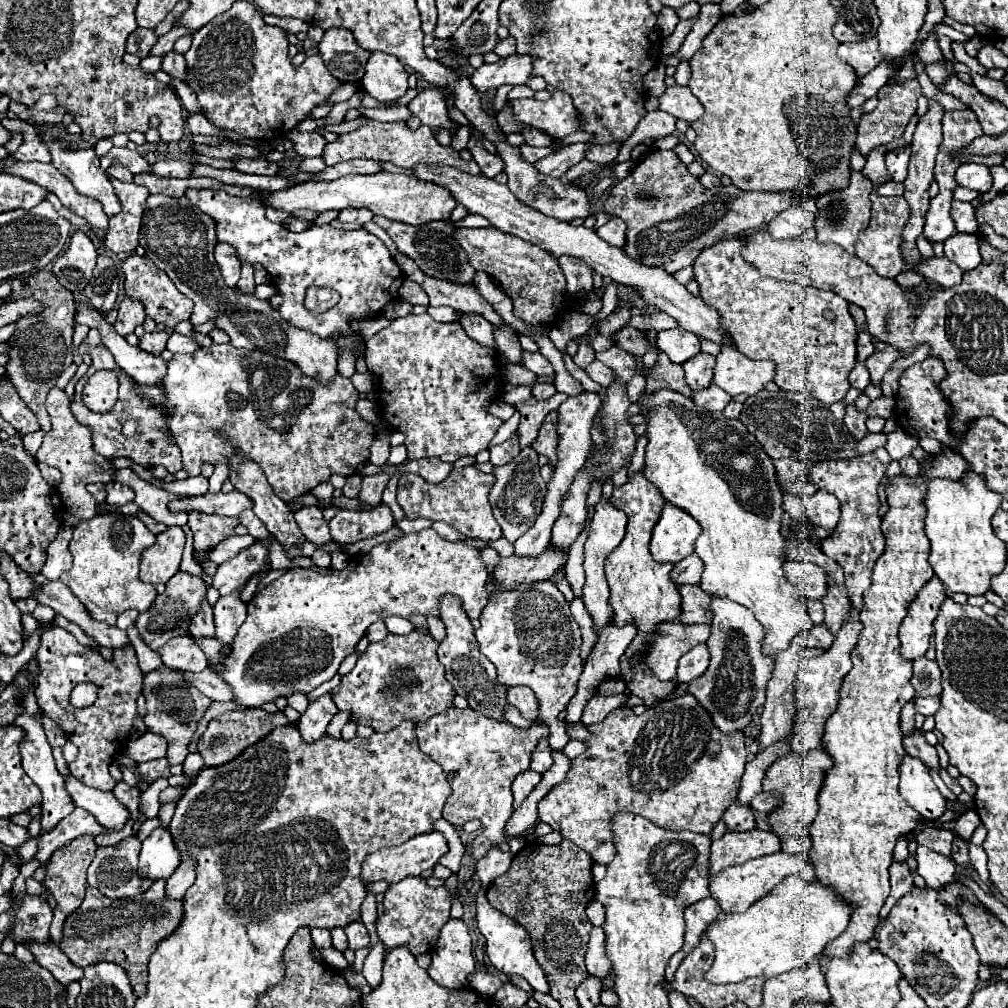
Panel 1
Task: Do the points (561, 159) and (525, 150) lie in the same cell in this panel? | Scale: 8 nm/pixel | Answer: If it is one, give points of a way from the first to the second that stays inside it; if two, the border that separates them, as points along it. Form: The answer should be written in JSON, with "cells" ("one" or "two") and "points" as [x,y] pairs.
{"cells":"two","points":[[533,164],[538,162],[538,160],[542,160],[542,158],[545,158],[546,156],[550,156],[550,154],[553,154],[555,151]]}

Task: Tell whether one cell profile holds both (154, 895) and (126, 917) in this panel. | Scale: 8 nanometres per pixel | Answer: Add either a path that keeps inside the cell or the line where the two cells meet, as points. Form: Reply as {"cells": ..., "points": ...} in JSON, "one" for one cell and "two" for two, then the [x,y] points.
{"cells":"one","points":[[141,911]]}

